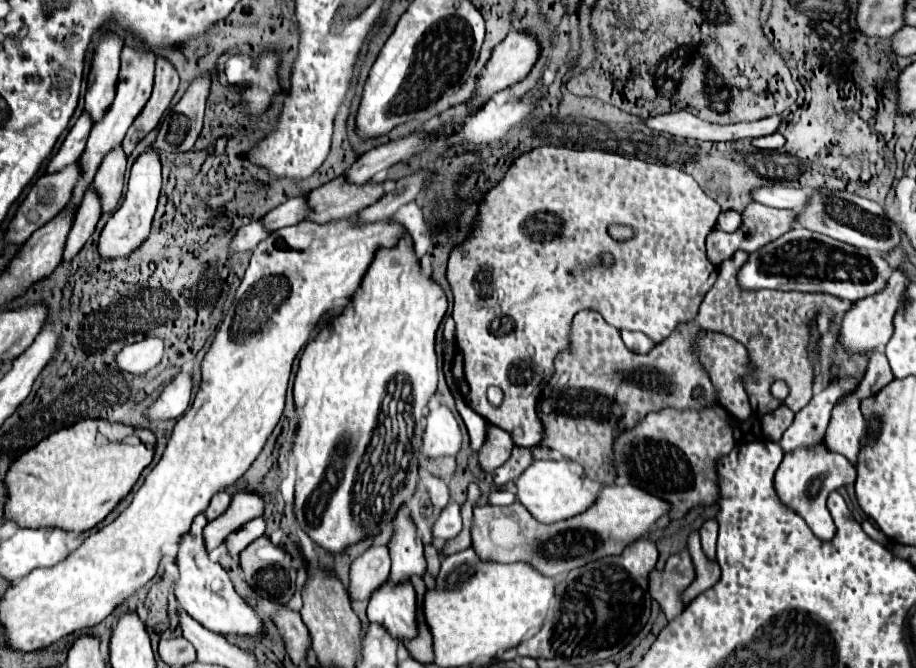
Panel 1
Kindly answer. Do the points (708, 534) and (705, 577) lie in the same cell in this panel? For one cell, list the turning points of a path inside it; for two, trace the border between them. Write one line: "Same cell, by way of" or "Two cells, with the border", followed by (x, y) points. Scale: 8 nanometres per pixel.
Two cells, with the border (698, 529), (702, 541), (702, 550), (704, 551), (706, 558), (708, 558), (708, 560), (711, 560), (712, 562), (716, 561)

